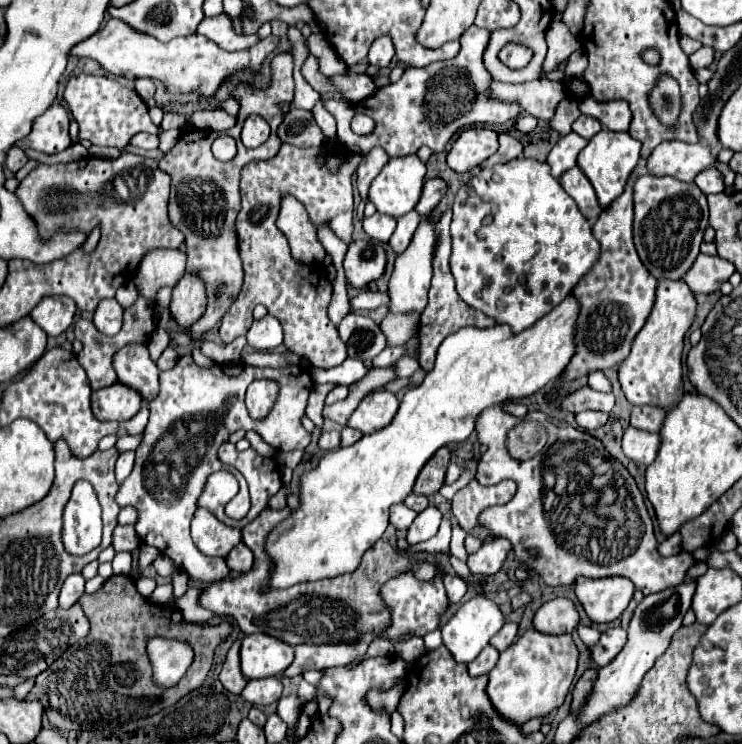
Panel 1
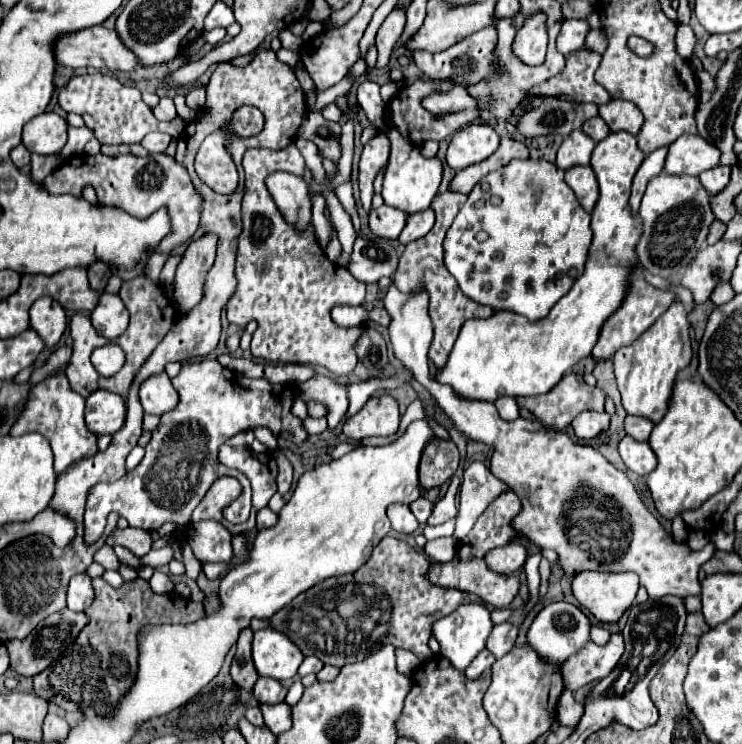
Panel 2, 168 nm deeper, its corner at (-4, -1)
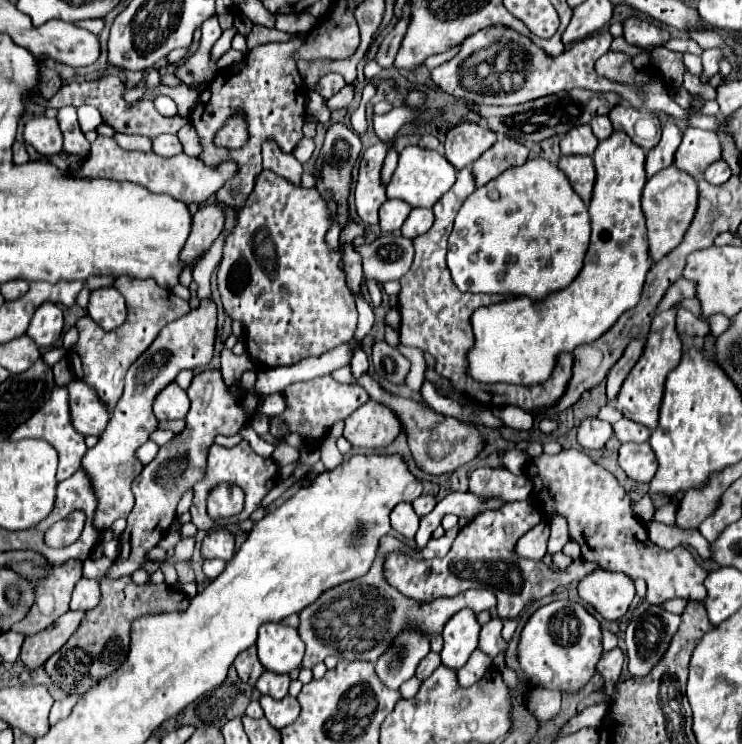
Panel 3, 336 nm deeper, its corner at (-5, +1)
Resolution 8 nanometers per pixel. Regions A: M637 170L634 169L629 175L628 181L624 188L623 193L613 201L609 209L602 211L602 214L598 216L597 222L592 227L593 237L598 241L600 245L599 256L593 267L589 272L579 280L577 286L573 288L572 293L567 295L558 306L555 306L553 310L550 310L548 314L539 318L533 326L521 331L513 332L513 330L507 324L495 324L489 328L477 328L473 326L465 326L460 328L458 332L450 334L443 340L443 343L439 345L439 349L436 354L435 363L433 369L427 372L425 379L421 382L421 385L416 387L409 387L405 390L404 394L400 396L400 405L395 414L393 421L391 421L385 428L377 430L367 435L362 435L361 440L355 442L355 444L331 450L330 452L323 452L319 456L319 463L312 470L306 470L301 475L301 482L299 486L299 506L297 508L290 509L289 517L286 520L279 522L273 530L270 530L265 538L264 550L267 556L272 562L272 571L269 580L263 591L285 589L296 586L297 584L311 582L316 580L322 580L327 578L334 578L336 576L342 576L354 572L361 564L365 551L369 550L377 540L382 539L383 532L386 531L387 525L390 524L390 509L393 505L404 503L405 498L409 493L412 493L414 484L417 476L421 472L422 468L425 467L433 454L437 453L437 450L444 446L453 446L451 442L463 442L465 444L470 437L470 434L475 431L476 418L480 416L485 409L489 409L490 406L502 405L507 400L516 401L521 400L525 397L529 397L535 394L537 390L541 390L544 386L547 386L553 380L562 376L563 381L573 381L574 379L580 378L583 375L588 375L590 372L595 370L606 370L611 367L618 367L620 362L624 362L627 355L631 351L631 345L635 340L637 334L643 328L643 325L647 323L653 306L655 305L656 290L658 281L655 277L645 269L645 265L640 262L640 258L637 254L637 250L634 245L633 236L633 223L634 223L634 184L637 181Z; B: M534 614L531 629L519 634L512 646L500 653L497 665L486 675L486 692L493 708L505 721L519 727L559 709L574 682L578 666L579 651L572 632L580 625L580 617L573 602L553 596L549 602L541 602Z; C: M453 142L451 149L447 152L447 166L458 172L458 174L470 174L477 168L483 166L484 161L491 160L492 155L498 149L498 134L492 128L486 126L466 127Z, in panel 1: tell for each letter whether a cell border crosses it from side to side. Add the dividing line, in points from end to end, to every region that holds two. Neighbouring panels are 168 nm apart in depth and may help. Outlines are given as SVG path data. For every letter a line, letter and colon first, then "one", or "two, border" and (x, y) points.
A: two, border (572, 293), (580, 309), (576, 317), (575, 350), (566, 368), (561, 373), (562, 375)
B: two, border (531, 628), (552, 635), (563, 633), (571, 635)
C: one

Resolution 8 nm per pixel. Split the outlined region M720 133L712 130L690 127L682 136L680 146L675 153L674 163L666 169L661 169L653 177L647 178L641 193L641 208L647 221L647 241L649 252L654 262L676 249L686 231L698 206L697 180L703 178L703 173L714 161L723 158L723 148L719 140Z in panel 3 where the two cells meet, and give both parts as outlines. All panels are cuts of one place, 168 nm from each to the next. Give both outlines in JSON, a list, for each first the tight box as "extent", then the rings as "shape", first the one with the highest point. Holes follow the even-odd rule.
[{"extent":[674,127,723,179],"shape":[[[690,127],[682,136],[680,146],[675,153],[674,165],[689,173],[694,179],[703,178],[703,173],[714,161],[723,158],[723,148],[719,140],[720,133],[712,130]]]},{"extent":[641,164,698,262],"shape":[[[674,164],[647,178],[641,193],[641,208],[647,221],[647,241],[654,262],[680,245],[694,217],[698,197],[697,180]]]}]

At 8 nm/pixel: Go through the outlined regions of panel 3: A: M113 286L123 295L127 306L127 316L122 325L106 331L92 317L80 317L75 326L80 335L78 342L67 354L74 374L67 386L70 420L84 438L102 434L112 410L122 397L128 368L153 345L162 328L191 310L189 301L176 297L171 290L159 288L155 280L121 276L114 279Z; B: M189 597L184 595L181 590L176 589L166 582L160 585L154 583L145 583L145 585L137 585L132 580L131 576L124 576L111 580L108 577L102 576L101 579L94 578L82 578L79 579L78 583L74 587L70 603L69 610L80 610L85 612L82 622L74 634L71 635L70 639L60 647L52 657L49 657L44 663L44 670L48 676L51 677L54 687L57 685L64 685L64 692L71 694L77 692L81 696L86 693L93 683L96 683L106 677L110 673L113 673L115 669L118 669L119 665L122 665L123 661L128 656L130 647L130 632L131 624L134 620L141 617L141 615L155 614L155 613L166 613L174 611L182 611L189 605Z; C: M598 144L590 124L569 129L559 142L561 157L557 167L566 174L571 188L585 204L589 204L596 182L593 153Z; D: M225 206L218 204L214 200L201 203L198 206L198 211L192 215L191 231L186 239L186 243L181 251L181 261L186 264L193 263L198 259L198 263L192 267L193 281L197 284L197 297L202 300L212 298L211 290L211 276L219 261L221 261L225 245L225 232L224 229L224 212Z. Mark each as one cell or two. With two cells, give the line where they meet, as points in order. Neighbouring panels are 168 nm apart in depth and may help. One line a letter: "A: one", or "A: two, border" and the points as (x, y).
A: two, border (74, 378), (85, 382), (110, 412)
B: two, border (99, 580), (99, 601), (96, 606), (85, 612)
C: two, border (561, 156), (567, 154), (592, 156)
D: two, border (222, 231), (213, 240), (206, 252), (198, 259)

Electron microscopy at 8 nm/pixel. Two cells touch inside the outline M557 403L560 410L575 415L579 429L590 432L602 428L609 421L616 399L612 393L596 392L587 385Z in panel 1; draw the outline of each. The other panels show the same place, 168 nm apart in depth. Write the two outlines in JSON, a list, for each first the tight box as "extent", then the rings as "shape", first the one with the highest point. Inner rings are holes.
[{"extent":[557,385,616,415],"shape":[[[587,385],[571,392],[557,403],[560,410],[574,415],[584,410],[611,413],[616,399],[612,393],[596,392]]]},{"extent":[575,410,610,432],"shape":[[[584,410],[575,415],[579,429],[586,432],[602,428],[609,421],[609,418],[610,413],[593,410]]]}]

